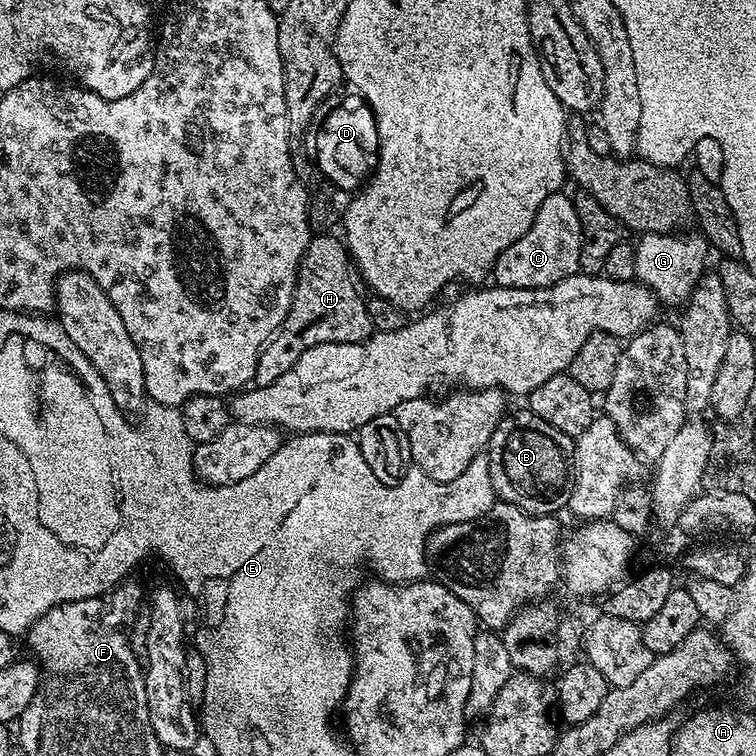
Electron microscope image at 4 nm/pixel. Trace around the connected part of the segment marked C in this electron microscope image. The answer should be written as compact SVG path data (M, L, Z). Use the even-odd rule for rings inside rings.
M563 191L550 192L538 206L534 222L518 242L511 244L494 265L495 283L501 288L552 288L567 276L580 272L580 251L584 245L584 227L580 224L574 200Z

